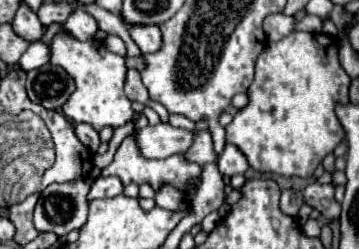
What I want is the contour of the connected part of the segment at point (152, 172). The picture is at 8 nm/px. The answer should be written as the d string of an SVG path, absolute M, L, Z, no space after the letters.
M126 137L118 151L114 161L102 169L102 175L116 175L122 179L124 185L128 183L150 183L154 189L158 189L164 183L174 185L176 189L184 191L186 181L200 177L200 165L184 161L184 155L172 155L162 161L150 161L144 159L138 153L138 147L132 137Z

